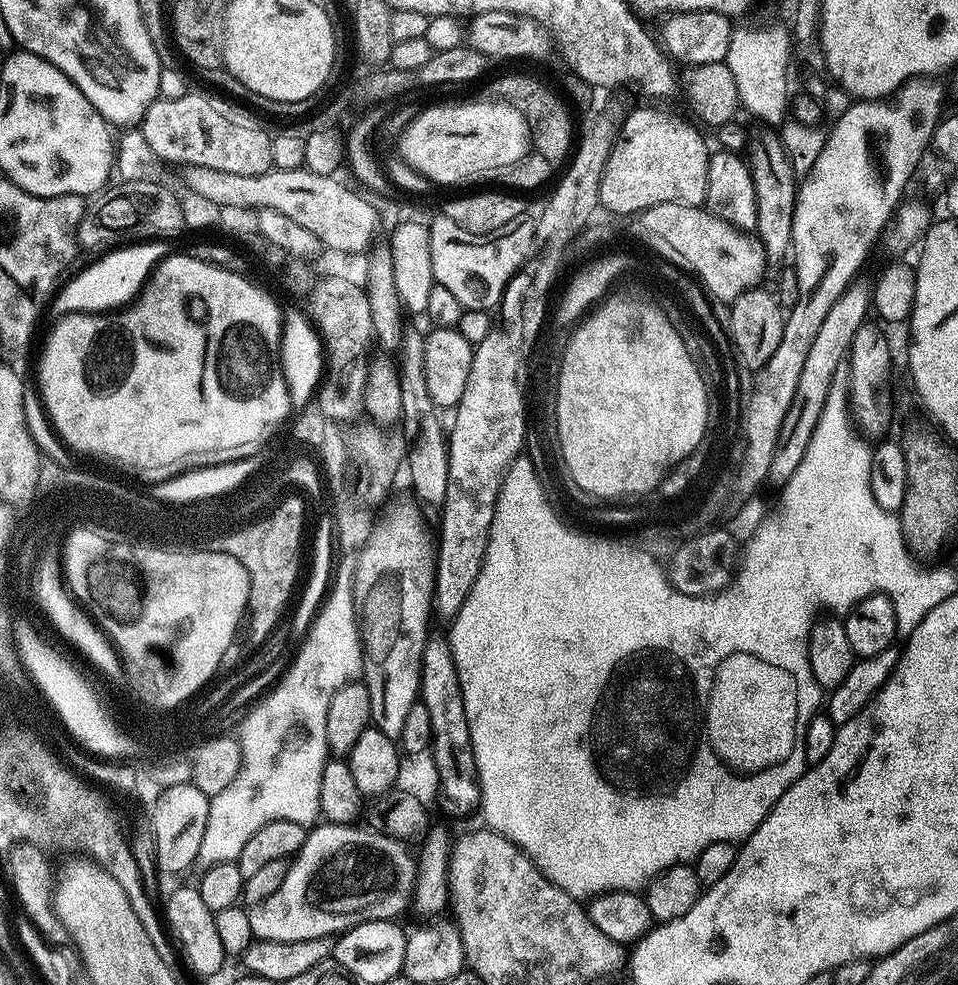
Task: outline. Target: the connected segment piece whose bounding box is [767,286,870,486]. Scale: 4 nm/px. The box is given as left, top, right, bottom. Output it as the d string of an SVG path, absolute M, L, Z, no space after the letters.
M853 286L844 292L842 298L834 304L818 335L810 346L809 357L802 366L801 377L798 378L797 389L794 392L790 409L786 412L785 422L782 422L782 434L778 434L778 446L774 450L774 459L770 461L767 483L783 486L794 478L794 470L798 470L802 458L806 454L806 446L810 446L810 437L814 434L814 426L818 426L818 418L822 410L830 402L834 378L849 355L850 346L855 334L867 319L866 312L870 310L870 294L865 288Z

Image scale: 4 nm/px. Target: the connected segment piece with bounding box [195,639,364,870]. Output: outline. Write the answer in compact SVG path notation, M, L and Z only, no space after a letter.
M305 639L299 641L296 661L287 665L286 673L247 709L248 717L240 724L240 769L234 782L230 782L222 794L209 799L209 817L206 818L205 834L195 861L199 867L202 866L201 869L207 870L216 864L236 861L242 854L242 846L246 846L250 837L257 830L262 830L266 822L285 820L305 826L317 823L320 816L322 770L330 758L326 742L326 718L338 690L361 679L362 674L356 668L363 673L363 645L359 648L308 648Z

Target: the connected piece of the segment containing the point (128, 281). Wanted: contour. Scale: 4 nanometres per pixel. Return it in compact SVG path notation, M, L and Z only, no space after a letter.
M132 242L113 248L84 267L51 297L48 310L59 318L74 312L101 312L119 310L132 303L152 275L152 269L169 255L164 242Z

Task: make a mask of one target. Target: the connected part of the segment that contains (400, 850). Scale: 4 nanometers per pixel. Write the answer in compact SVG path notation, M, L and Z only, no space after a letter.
M324 822L309 831L306 842L288 867L286 882L282 882L270 898L248 908L250 930L255 939L302 942L302 938L335 937L355 924L367 920L396 920L404 911L409 911L417 857L408 853L409 845L405 841L396 840L384 830L371 832L360 827Z

